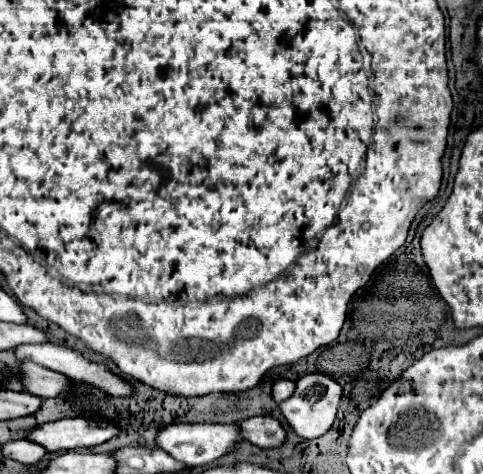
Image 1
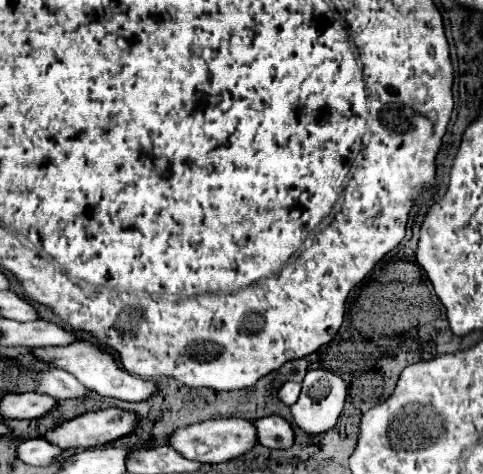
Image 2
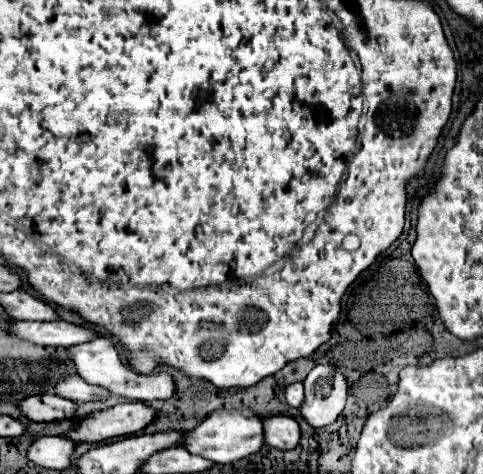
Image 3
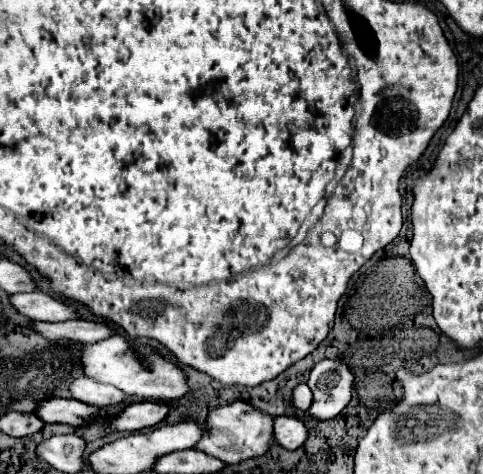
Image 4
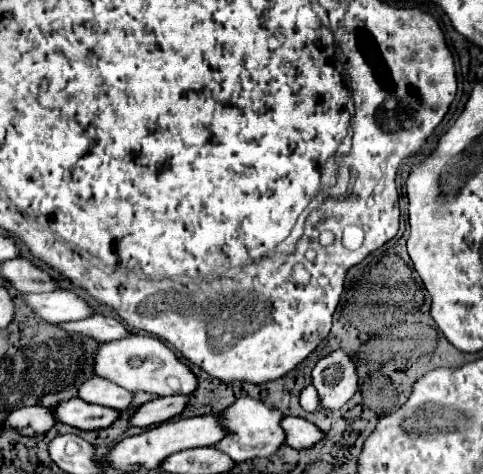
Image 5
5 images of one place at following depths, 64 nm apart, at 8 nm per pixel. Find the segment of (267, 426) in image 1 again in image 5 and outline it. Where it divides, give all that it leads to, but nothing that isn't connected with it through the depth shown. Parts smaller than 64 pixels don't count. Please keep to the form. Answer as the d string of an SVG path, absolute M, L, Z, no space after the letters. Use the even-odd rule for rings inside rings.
M286 416L282 420L282 428L286 432L286 444L290 444L294 448L308 448L308 446L314 446L316 442L324 440L324 432L304 418Z

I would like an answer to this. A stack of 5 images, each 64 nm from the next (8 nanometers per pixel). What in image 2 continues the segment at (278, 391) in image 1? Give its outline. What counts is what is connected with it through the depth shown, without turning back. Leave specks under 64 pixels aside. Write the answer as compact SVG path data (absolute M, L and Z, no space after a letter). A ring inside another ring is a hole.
M286 382L286 384L280 388L278 396L280 396L280 400L282 400L284 404L288 404L288 406L296 404L296 400L298 400L298 396L300 396L300 384L298 384L298 382Z

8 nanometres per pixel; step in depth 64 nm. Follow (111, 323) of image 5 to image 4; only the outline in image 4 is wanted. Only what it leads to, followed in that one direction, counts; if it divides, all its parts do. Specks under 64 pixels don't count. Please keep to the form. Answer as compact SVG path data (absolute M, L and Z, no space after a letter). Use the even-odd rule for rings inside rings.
M66 320L66 322L34 322L32 328L36 332L40 332L42 336L46 336L48 340L74 340L74 342L84 342L84 344L92 344L92 342L100 342L108 336L116 334L116 328L112 328L106 322L92 322L92 320Z

